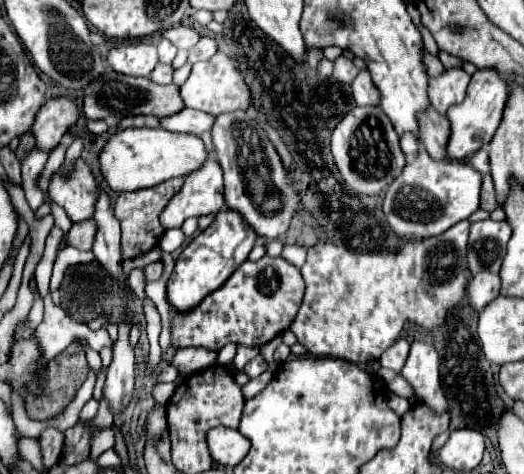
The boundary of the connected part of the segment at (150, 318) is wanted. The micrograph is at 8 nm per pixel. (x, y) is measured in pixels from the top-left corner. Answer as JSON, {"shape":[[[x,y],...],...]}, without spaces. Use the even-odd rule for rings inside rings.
{"shape":[[[146,296],[144,300],[143,312],[145,317],[145,330],[150,345],[149,366],[147,366],[147,372],[155,372],[155,370],[157,370],[157,362],[159,362],[159,358],[161,358],[159,335],[162,325],[157,308],[148,296]]]}

